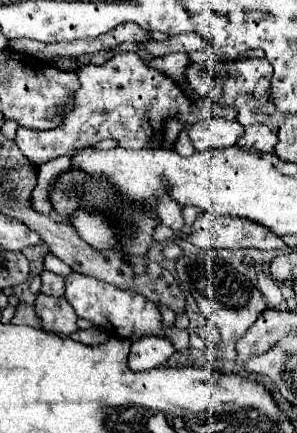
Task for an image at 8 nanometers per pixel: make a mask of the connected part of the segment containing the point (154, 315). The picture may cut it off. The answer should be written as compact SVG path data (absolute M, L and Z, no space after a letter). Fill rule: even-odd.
M72 272L66 276L66 300L72 304L74 312L78 314L78 318L90 320L94 326L102 328L108 336L114 338L132 338L134 334L138 336L148 336L148 334L164 334L166 338L170 338L176 346L178 352L186 350L190 346L188 342L188 332L186 330L176 330L174 326L170 328L162 328L160 324L160 312L158 306L152 304L150 300L146 300L144 296L136 294L136 292L128 292L128 290L120 290L108 282L96 280L92 276L80 274L80 272Z

